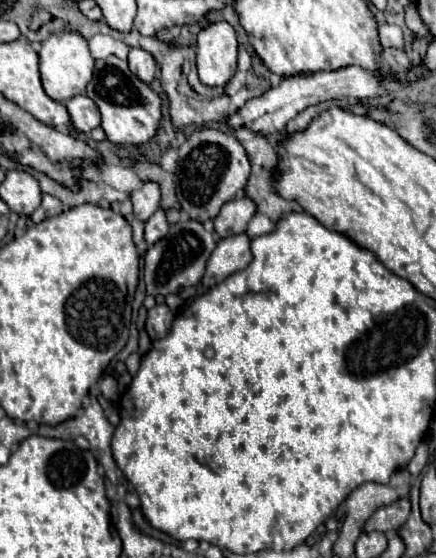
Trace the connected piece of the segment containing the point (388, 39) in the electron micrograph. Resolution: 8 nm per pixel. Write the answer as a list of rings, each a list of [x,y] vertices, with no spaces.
[[[379,23],[377,33],[379,33],[379,39],[381,39],[381,45],[403,49],[403,33],[401,33],[401,29],[397,25]]]

